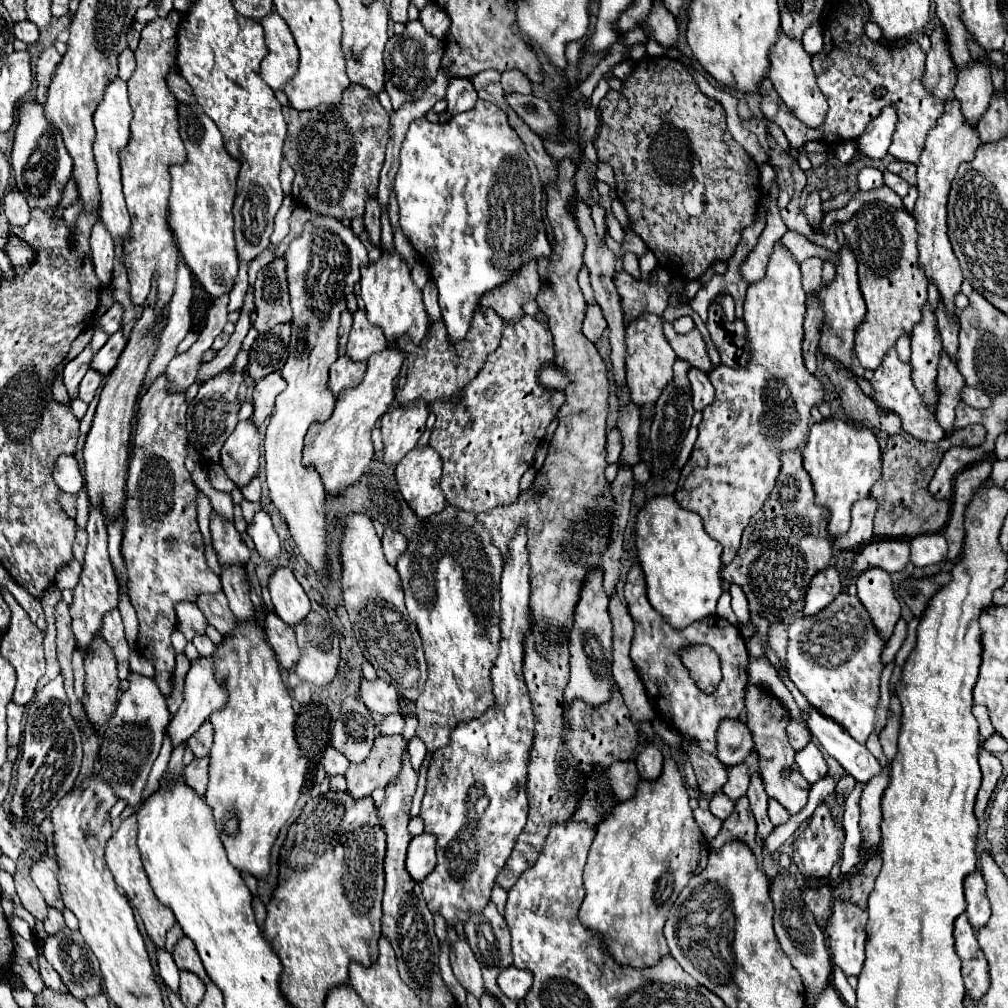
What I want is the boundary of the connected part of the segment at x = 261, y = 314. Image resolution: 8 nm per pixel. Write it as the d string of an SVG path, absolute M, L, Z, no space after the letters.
M275 257L257 273L255 283L255 307L257 317L253 327L259 333L265 333L277 323L291 321L289 305L289 283L287 283L287 261L285 257Z

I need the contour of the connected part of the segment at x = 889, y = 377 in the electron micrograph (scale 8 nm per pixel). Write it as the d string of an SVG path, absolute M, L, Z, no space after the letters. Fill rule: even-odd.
M895 349L889 351L889 355L885 355L883 365L875 371L875 377L871 379L871 385L875 389L873 401L877 401L877 405L883 411L895 411L901 417L901 423L903 423L901 427L903 427L905 433L909 433L909 435L913 435L915 439L921 439L921 441L935 441L935 439L941 439L945 435L941 431L941 427L937 427L935 417L927 411L925 403L921 403L921 397L917 395L917 391L913 391L913 383L911 383L911 375L909 375L909 365L901 363L897 359Z

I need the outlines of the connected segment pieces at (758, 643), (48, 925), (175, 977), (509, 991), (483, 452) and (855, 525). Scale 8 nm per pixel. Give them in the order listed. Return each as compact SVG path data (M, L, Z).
M753 615L753 621L757 625L757 633L747 641L747 649L749 649L749 655L755 657L755 659L767 659L765 655L765 647L767 647L767 631L769 631L769 623L759 617L759 615Z
M49 909L49 915L47 915L47 919L45 919L43 923L45 923L45 931L47 931L49 935L55 935L57 931L61 931L61 929L65 927L63 915L61 915L61 911L57 911L57 909Z
M157 951L157 957L159 957L159 975L161 979L169 985L169 989L179 997L179 969L171 957L171 953L167 951Z
M511 965L509 969L501 971L501 975L497 977L497 983L499 983L505 997L519 1003L529 991L529 987L533 983L533 975L525 969L517 969L517 967Z
M525 315L525 319L519 319L513 325L505 323L499 349L487 359L481 375L473 379L471 387L465 389L465 403L457 409L449 407L449 403L437 403L437 407L431 407L437 421L431 431L429 445L441 455L441 491L449 505L477 515L501 505L511 505L517 499L519 479L533 465L535 449L565 401L563 391L549 391L539 383L539 371L551 363L553 357L553 335L539 321Z
M865 497L857 501L851 509L851 529L843 539L835 539L835 547L853 547L859 543L867 543L873 537L873 519L879 509L879 501L873 497Z

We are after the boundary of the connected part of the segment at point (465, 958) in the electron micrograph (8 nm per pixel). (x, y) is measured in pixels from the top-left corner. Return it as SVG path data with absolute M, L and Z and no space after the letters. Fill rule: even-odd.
M459 939L455 945L451 945L451 967L463 989L481 999L481 995L485 993L481 979L481 965L477 963L465 939Z

